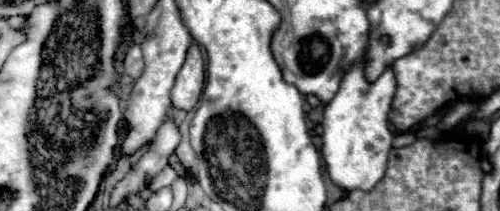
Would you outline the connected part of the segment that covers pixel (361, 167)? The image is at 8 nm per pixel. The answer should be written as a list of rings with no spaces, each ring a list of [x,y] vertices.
[[[363,61],[351,67],[343,75],[341,87],[323,115],[323,159],[329,169],[329,177],[345,191],[373,189],[385,173],[387,155],[391,151],[393,135],[387,127],[387,113],[395,95],[395,75],[387,69],[375,83],[367,83],[363,77]]]

